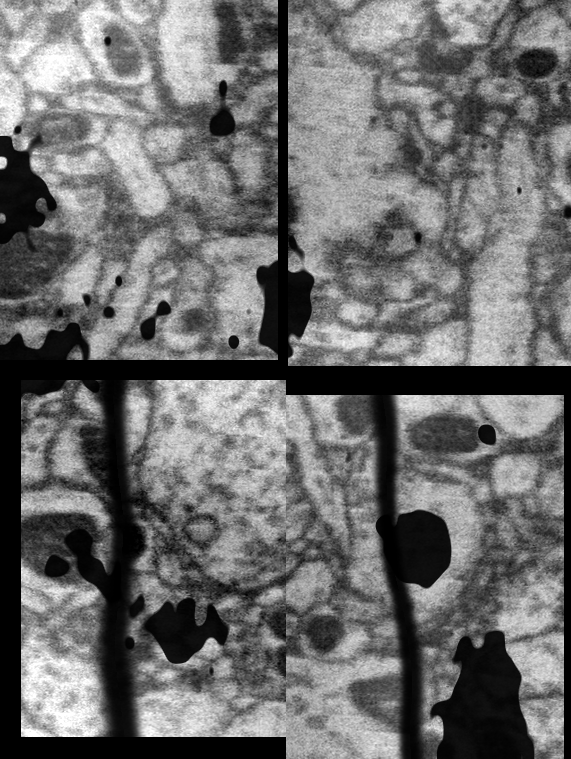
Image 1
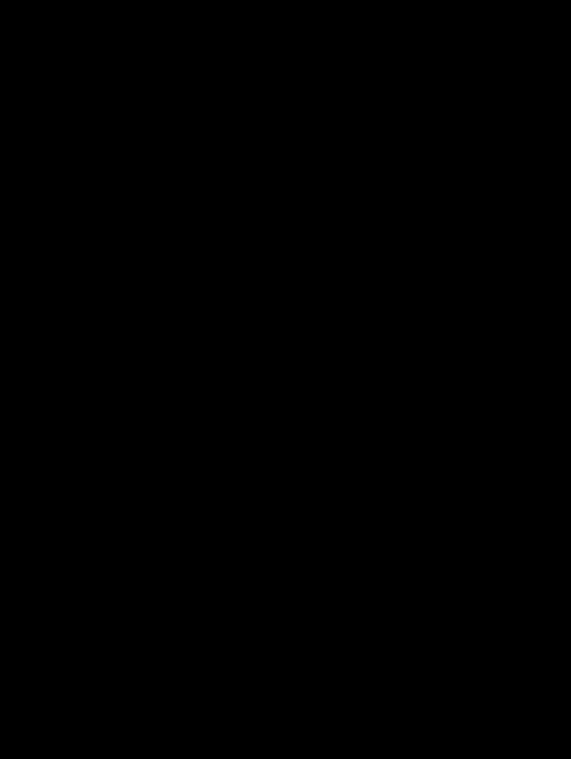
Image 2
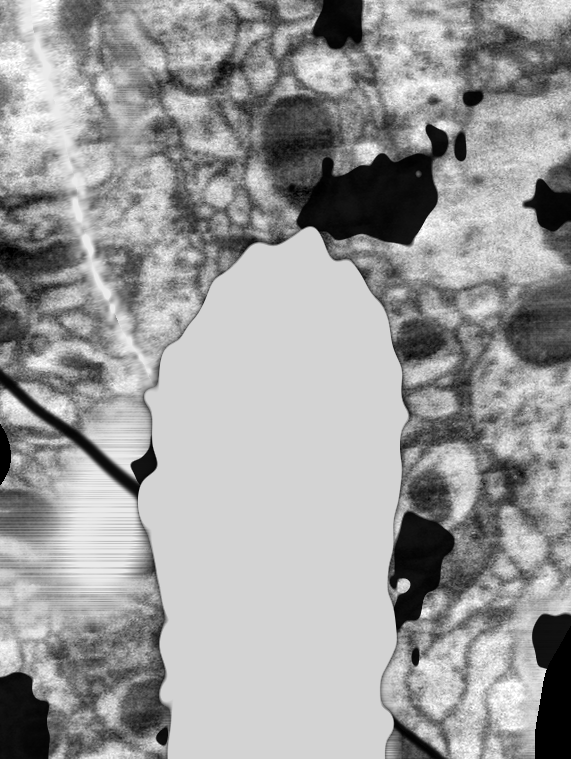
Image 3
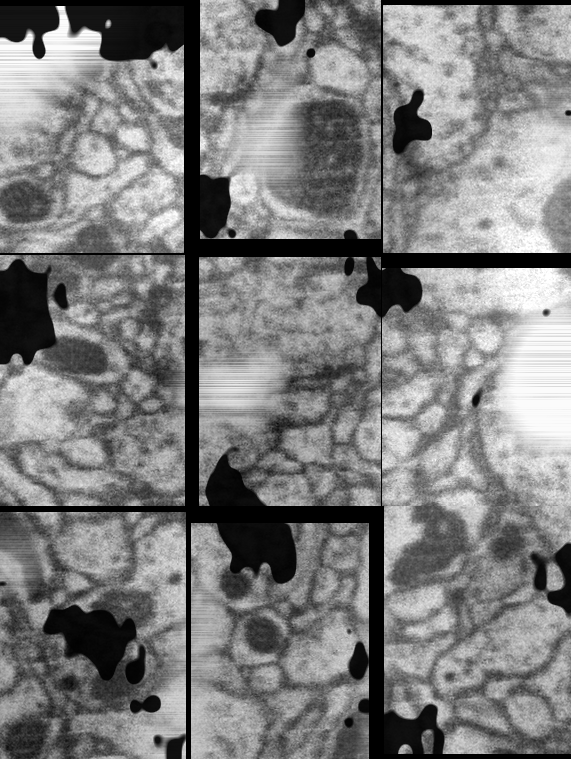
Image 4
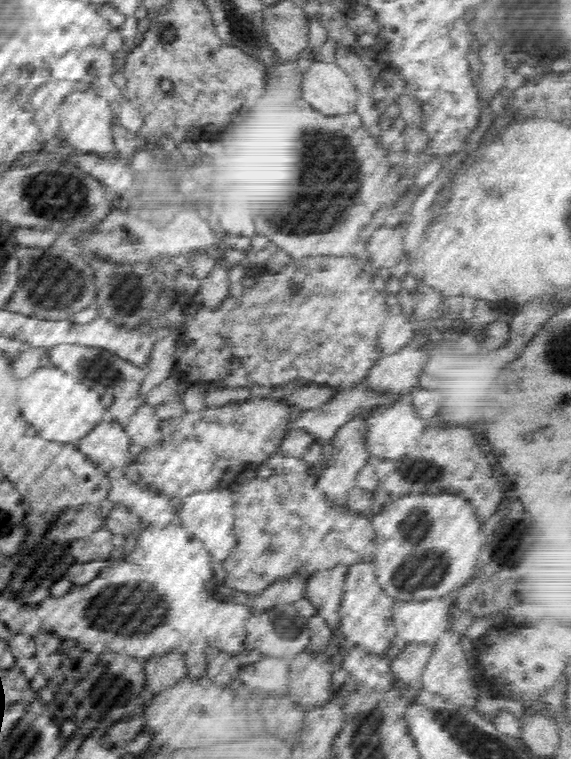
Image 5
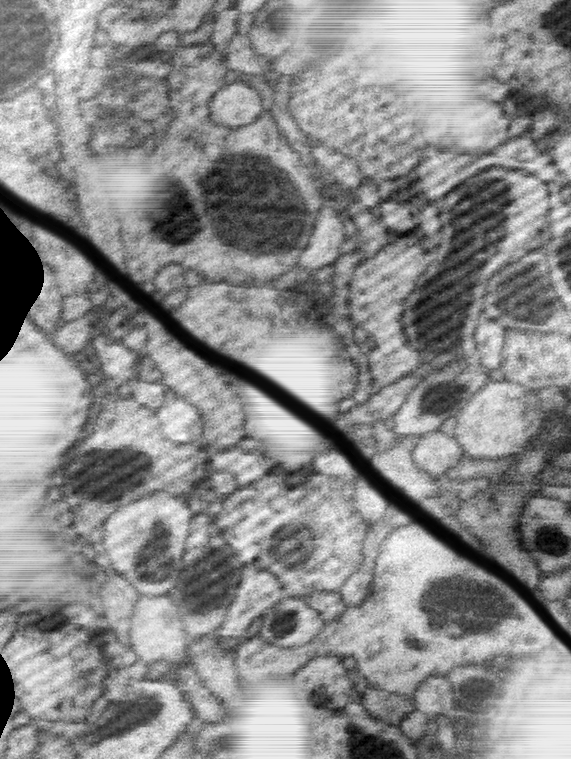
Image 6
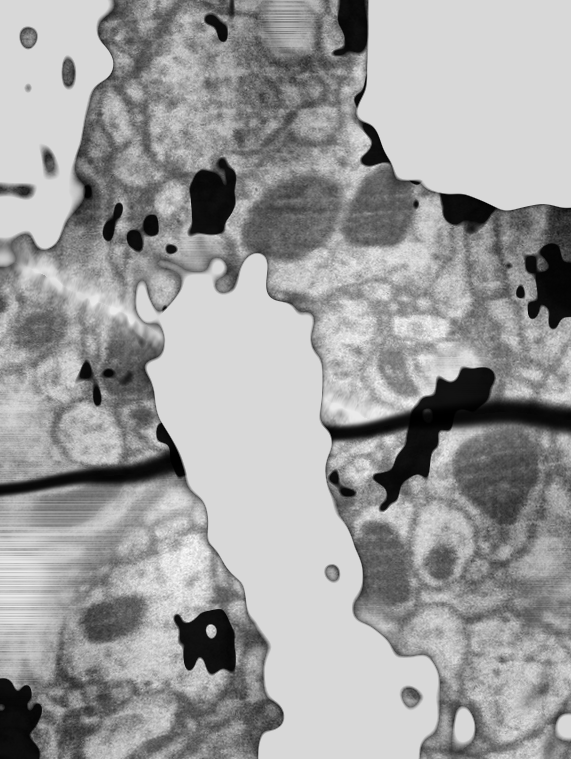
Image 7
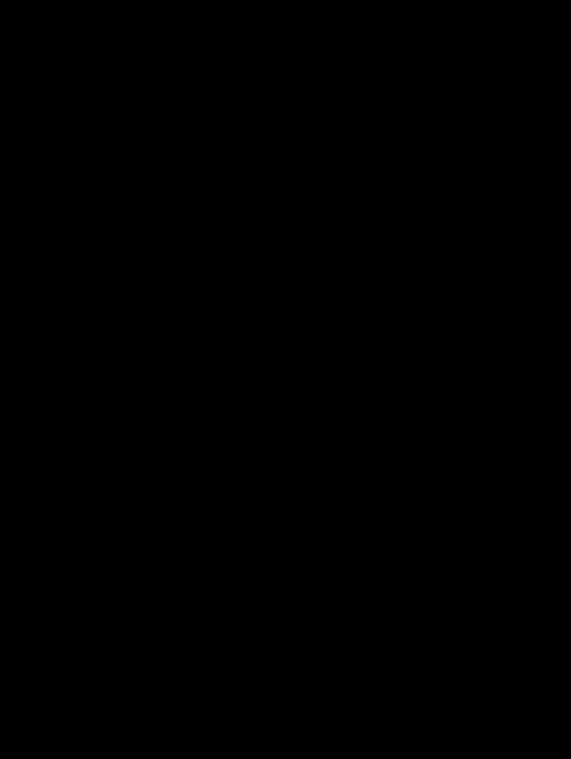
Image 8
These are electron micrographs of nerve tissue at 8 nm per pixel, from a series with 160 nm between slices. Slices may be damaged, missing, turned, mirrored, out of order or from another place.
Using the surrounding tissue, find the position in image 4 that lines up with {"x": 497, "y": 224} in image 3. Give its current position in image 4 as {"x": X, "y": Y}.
{"x": 505, "y": 237}

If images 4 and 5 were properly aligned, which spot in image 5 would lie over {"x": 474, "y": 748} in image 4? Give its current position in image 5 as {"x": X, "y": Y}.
{"x": 471, "y": 753}

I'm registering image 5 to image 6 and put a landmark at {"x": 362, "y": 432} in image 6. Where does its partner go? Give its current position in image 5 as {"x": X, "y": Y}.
{"x": 192, "y": 413}

